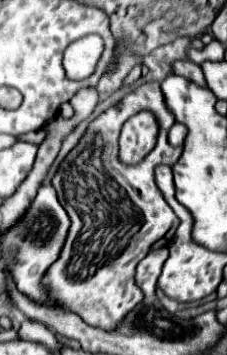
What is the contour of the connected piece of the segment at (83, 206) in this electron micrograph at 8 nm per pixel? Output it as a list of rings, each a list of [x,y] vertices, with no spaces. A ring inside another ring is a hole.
[[[142,83],[86,127],[78,145],[66,155],[52,177],[58,201],[70,217],[70,231],[60,257],[50,265],[42,285],[50,299],[74,311],[94,327],[114,329],[116,323],[142,301],[142,291],[134,283],[136,263],[146,257],[156,241],[180,223],[154,183],[154,167],[160,163],[172,167],[182,153],[182,147],[172,147],[168,143],[172,125],[174,117],[164,105],[160,83]],[[144,109],[156,113],[160,125],[158,143],[140,163],[126,165],[118,159],[120,129],[134,113]]]

